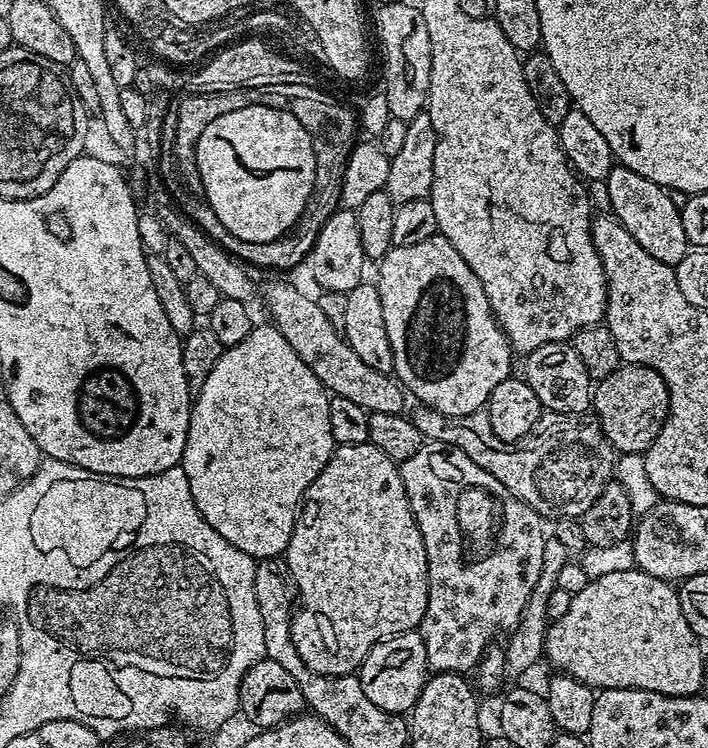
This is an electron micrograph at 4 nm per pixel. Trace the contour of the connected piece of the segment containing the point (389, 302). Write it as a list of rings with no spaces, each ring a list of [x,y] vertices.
[[[439,234],[415,246],[392,248],[380,259],[378,268],[380,280],[377,279],[375,285],[382,298],[382,318],[386,318],[386,334],[394,354],[392,372],[395,379],[411,395],[413,392],[425,408],[433,408],[447,416],[481,411],[494,386],[513,375],[514,349],[492,313],[486,290],[482,290],[482,282],[478,282],[478,274],[466,266],[466,258]]]

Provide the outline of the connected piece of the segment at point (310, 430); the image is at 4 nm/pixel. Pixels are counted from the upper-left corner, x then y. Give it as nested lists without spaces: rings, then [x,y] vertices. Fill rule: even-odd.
[[[257,323],[234,346],[225,348],[214,362],[202,390],[192,402],[182,467],[190,482],[190,494],[206,522],[238,550],[256,560],[283,557],[296,525],[306,490],[330,462],[336,448],[330,434],[329,393],[322,382],[294,354],[294,346],[271,323]]]

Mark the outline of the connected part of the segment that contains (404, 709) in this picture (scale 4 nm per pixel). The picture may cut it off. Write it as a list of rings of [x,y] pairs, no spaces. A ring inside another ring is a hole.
[[[419,631],[403,632],[389,640],[378,642],[370,654],[360,664],[358,675],[362,682],[362,690],[366,690],[366,698],[387,712],[397,714],[411,713],[412,707],[424,689],[424,682],[430,675],[426,658],[426,642]]]

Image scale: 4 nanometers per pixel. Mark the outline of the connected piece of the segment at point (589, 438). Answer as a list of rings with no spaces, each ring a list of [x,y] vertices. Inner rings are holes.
[[[548,412],[541,415],[534,430],[530,430],[530,434],[508,444],[508,454],[496,452],[498,442],[494,442],[486,450],[470,450],[470,458],[474,458],[474,462],[478,462],[482,470],[494,474],[494,478],[498,478],[498,482],[502,482],[502,486],[506,486],[510,494],[514,494],[522,502],[529,504],[541,518],[549,518],[548,516],[554,516],[553,518],[583,517],[584,512],[590,510],[594,502],[598,502],[604,489],[613,483],[618,453],[600,429],[599,423],[572,423],[576,422],[566,422],[565,417],[558,412]]]

